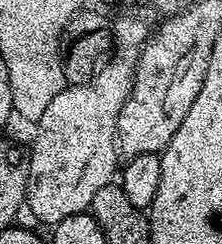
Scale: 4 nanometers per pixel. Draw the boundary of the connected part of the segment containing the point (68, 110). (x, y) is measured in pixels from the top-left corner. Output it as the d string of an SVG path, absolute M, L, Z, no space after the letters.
M123 16L113 24L113 51L109 59L100 67L94 79L87 84L72 84L63 87L60 93L49 102L43 115L34 125L35 141L29 148L27 160L27 198L26 207L46 226L53 226L78 212L87 212L91 207L93 194L101 186L112 183L117 176L117 165L121 157L115 142L117 118L121 106L129 98L135 81L135 71L139 65L139 55L147 45L149 27L139 16Z

